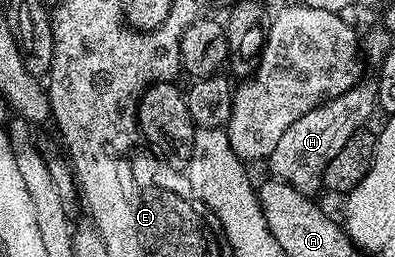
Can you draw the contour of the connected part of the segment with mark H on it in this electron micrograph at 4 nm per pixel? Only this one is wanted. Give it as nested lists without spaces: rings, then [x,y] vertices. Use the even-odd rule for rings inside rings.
[[[359,82],[335,99],[327,99],[316,109],[304,113],[300,121],[292,121],[292,125],[288,125],[284,137],[276,141],[276,149],[272,149],[268,157],[268,164],[270,163],[271,169],[274,170],[271,172],[277,178],[286,180],[303,193],[314,193],[314,190],[322,187],[322,174],[328,161],[332,161],[332,157],[336,157],[336,153],[344,149],[344,144],[348,137],[352,137],[352,133],[367,126],[366,118],[376,111],[375,84],[366,82]]]

